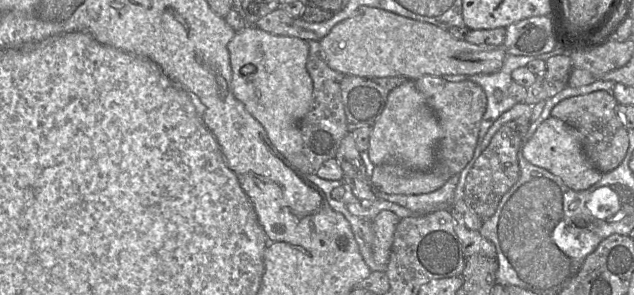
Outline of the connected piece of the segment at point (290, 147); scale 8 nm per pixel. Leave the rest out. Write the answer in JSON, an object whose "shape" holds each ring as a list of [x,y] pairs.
{"shape":[[[247,25],[235,32],[228,43],[228,53],[234,96],[264,127],[274,147],[291,162],[291,158],[302,153],[299,123],[313,100],[313,82],[306,68],[309,42]]]}

